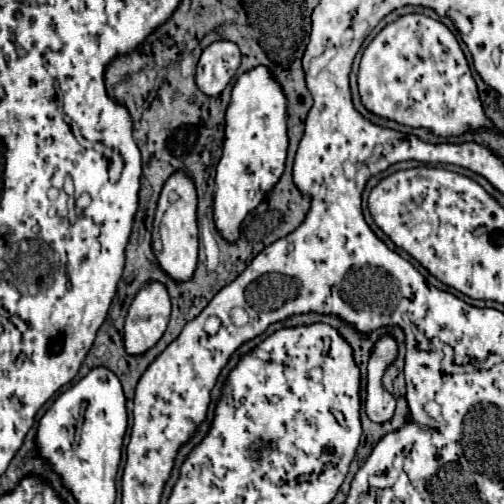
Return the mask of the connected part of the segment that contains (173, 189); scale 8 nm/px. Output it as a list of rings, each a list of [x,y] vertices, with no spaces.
[[[176,170],[164,184],[158,208],[154,216],[154,230],[152,230],[152,248],[154,254],[164,268],[166,274],[170,274],[174,280],[190,280],[196,262],[198,262],[198,224],[196,224],[196,210],[198,210],[198,198],[196,198],[196,186],[194,180],[184,174],[182,170]]]

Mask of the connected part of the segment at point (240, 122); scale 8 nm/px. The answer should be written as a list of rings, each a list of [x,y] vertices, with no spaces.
[[[258,66],[236,80],[232,88],[232,100],[226,110],[226,142],[216,172],[218,188],[214,194],[214,222],[228,242],[238,238],[244,216],[254,210],[266,192],[280,180],[284,172],[286,150],[286,96],[268,70]]]

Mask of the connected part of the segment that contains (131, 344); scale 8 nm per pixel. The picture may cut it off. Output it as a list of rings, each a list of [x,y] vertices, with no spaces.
[[[148,282],[134,296],[126,326],[124,344],[128,354],[144,354],[164,334],[170,318],[170,296],[162,282]]]

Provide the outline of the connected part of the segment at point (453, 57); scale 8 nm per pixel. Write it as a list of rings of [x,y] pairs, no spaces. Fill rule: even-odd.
[[[422,14],[400,16],[370,42],[360,60],[358,88],[362,102],[370,112],[412,128],[428,128],[438,136],[458,136],[464,134],[468,126],[474,130],[492,126],[492,122],[484,114],[476,82],[458,40],[442,22],[426,18]]]

